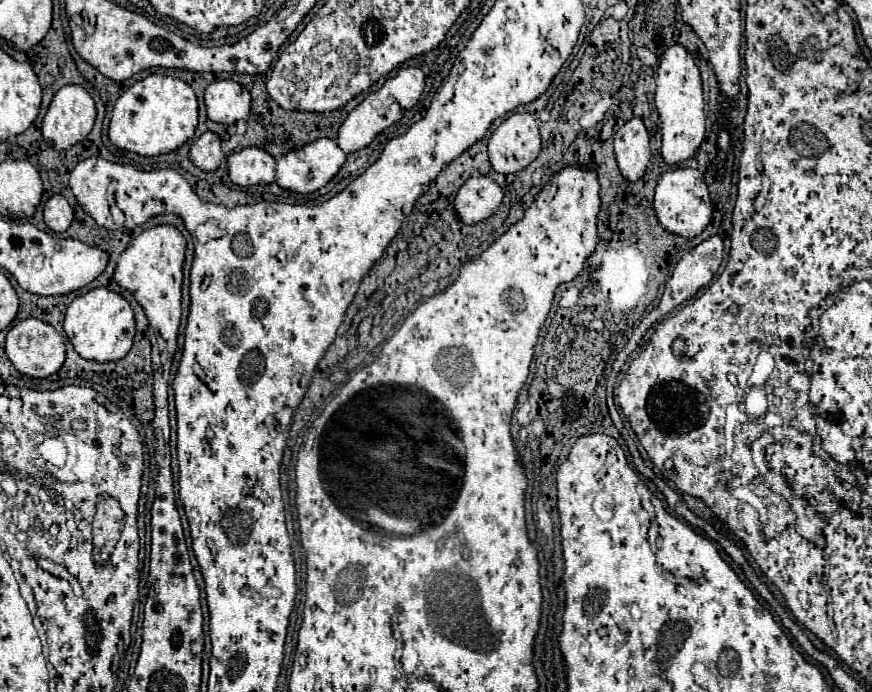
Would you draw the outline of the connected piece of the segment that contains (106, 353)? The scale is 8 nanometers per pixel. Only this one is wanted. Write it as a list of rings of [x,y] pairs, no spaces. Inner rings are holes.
[[[94,288],[72,300],[66,310],[64,332],[68,334],[68,340],[82,358],[96,362],[120,360],[130,352],[134,342],[134,310],[130,302],[118,292],[112,292],[108,288]]]

